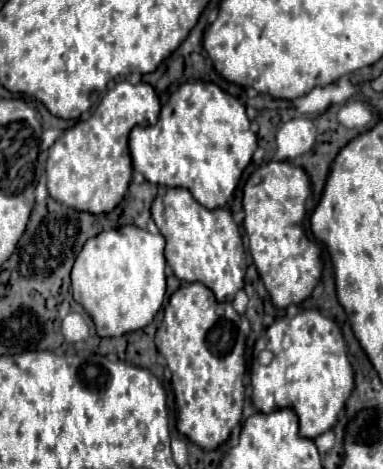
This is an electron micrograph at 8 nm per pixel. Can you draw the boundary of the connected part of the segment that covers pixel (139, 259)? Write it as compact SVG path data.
M137 226L103 230L83 244L71 270L73 298L89 312L99 336L123 336L145 328L165 298L165 240Z

